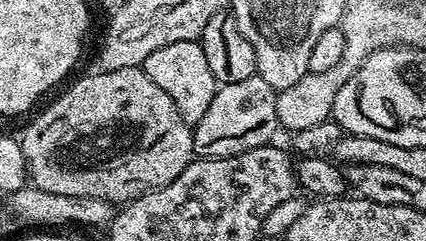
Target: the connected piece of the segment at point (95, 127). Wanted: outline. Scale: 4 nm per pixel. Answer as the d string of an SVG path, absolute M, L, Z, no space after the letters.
M144 66L115 69L114 71L98 70L96 74L83 76L78 83L71 84L46 111L38 110L32 116L34 119L26 125L25 132L20 133L19 140L26 157L28 178L31 180L32 186L39 188L40 191L63 193L67 197L95 197L96 199L106 199L107 202L114 205L125 205L138 199L141 195L147 194L148 191L158 191L171 185L171 181L175 181L175 177L179 177L179 173L183 173L183 169L187 169L187 165L192 163L195 158L193 127L186 123L179 113L179 109L175 109L175 101L171 101L171 97L167 97L167 93L163 93L163 89L159 89L159 85L155 85L155 81L151 81L151 77L147 77Z

